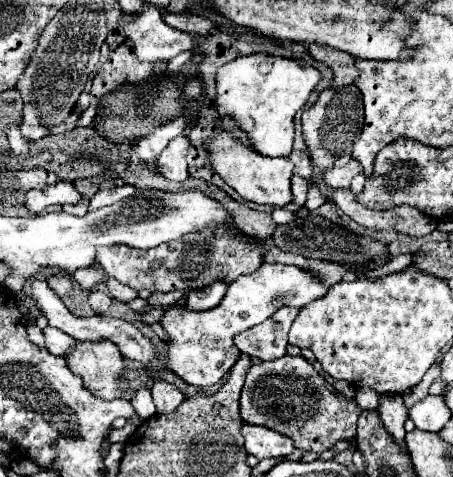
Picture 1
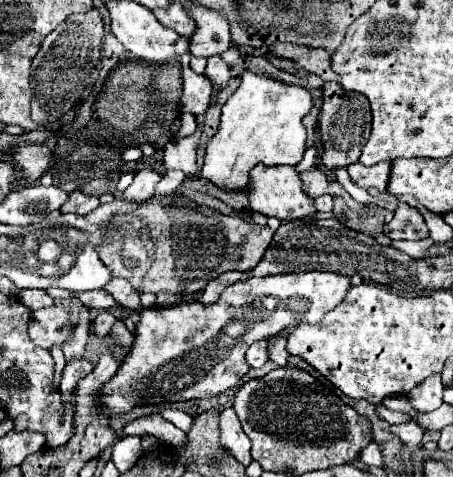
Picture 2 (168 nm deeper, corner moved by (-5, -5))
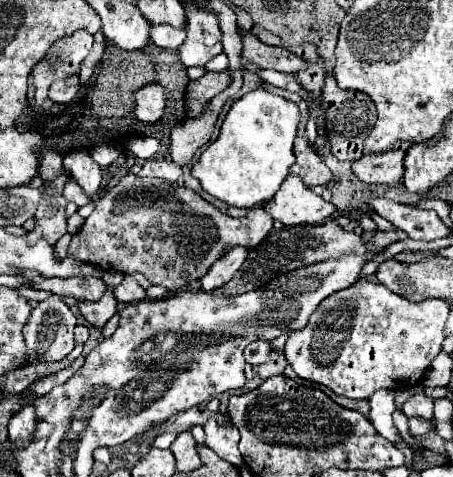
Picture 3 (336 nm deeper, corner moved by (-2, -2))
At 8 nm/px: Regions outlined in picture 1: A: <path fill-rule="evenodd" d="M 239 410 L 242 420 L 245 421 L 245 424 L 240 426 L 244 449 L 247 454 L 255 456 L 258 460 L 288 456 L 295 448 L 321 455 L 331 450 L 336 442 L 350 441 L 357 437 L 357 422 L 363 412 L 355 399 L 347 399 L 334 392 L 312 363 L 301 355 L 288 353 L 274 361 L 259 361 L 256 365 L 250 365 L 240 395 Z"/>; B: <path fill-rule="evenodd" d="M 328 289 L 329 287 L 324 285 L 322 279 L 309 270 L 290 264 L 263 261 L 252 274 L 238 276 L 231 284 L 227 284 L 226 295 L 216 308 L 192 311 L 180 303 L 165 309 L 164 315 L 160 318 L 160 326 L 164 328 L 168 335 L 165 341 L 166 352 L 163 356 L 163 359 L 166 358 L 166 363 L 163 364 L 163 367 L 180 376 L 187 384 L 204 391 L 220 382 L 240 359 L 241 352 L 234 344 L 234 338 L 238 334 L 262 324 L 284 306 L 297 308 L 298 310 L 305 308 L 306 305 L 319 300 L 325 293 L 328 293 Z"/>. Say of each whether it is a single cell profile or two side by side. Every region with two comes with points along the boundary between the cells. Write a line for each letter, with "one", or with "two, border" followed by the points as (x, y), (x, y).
A: two, border (245, 423), (270, 427), (280, 434), (289, 437), (295, 447)
B: one

